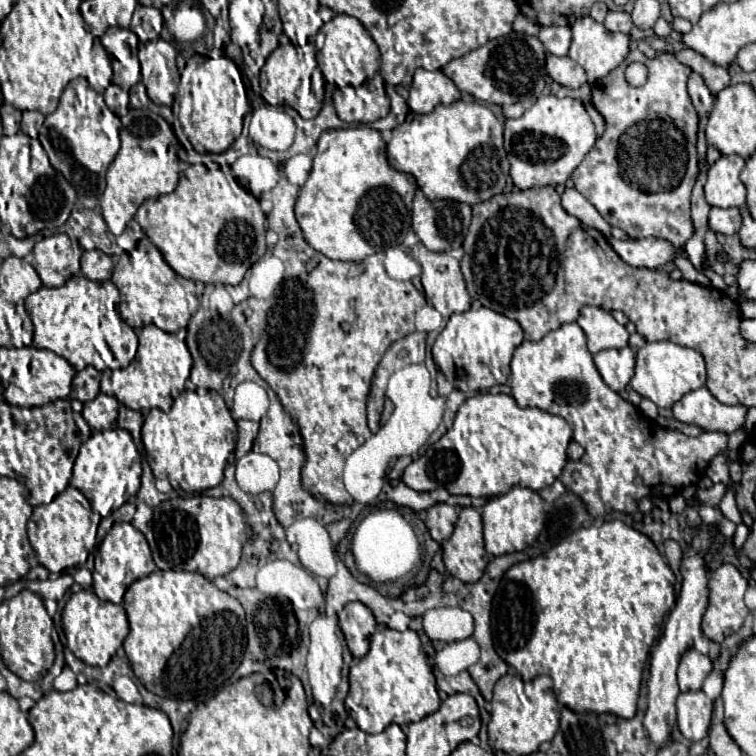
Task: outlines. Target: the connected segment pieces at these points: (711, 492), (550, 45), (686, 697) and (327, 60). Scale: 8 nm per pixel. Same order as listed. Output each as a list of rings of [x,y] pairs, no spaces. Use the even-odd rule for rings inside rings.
[[[723,483],[713,485],[711,489],[697,489],[697,497],[705,503],[705,505],[719,505],[719,501],[723,499],[727,487]]]
[[[553,25],[553,27],[541,27],[539,41],[545,45],[545,51],[553,55],[567,55],[569,41],[571,41],[571,29]]]
[[[685,691],[677,697],[677,725],[689,741],[701,741],[711,725],[713,701],[703,691]]]
[[[335,15],[329,23],[325,23],[321,27],[315,36],[315,48],[318,67],[325,82],[339,88],[347,85],[358,87],[379,71],[379,49],[377,49],[375,41],[371,39],[371,35],[367,33],[367,29],[355,17]],[[331,43],[335,43],[335,45],[331,45]],[[333,47],[335,47],[335,51],[333,51]]]

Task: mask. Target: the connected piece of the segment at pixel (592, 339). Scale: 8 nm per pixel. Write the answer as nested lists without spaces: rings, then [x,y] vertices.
[[[585,305],[577,317],[581,329],[587,335],[587,347],[591,353],[603,349],[623,349],[627,345],[629,333],[623,325],[619,325],[613,315],[601,307]]]

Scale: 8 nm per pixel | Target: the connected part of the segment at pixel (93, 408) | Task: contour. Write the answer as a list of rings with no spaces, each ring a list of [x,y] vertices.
[[[99,393],[93,401],[83,405],[81,413],[93,431],[105,431],[105,429],[113,427],[115,419],[117,419],[117,407],[119,407],[119,403],[115,397]]]

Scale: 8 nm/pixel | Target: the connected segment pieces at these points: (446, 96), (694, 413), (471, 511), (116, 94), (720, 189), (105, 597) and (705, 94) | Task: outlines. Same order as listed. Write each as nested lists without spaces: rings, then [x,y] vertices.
[[[417,69],[409,87],[407,105],[415,113],[431,113],[435,105],[449,105],[459,99],[459,89],[441,71]]]
[[[707,387],[683,395],[673,407],[673,417],[681,423],[699,425],[705,431],[725,431],[727,435],[745,423],[745,405],[725,405],[717,401]]]
[[[463,507],[453,535],[441,547],[443,563],[453,577],[463,583],[479,581],[491,557],[483,545],[481,513],[475,507]]]
[[[111,83],[103,93],[105,103],[117,117],[123,117],[129,112],[129,95],[119,85]]]
[[[721,155],[707,173],[705,197],[713,207],[741,207],[745,205],[745,185],[739,173],[745,165],[741,155]]]
[[[113,523],[109,533],[105,535],[103,543],[97,549],[95,555],[94,569],[92,570],[93,591],[101,601],[111,601],[111,603],[121,603],[125,589],[141,579],[147,577],[157,569],[153,559],[147,539],[139,529],[135,529],[131,523]]]
[[[691,73],[691,77],[689,77],[689,95],[691,95],[693,107],[695,107],[697,115],[699,115],[699,119],[711,113],[711,109],[713,109],[713,95],[707,89],[705,81],[697,73]]]

